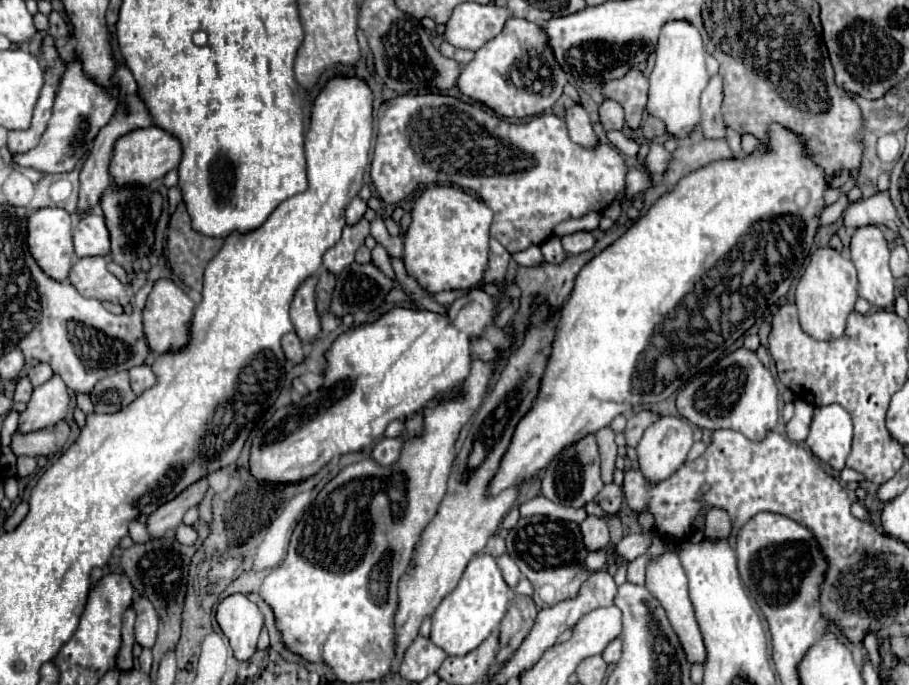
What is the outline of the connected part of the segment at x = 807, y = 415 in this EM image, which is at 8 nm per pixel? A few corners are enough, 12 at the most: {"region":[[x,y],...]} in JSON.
{"region":[[795,401],[787,437],[801,443],[809,435],[813,405]]}

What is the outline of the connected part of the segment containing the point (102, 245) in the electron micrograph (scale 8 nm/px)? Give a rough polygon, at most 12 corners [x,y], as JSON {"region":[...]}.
{"region":[[103,215],[73,223],[77,257],[107,255],[109,231]]}

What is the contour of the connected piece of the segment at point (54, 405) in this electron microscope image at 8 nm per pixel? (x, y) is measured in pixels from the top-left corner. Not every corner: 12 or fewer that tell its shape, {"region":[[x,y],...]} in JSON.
{"region":[[59,375],[35,387],[21,413],[23,433],[53,427],[69,413]]}

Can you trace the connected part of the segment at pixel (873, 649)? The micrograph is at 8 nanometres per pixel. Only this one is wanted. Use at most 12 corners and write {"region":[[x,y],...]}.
{"region":[[865,633],[863,645],[871,657],[875,669],[881,659],[877,653],[877,637]]}

